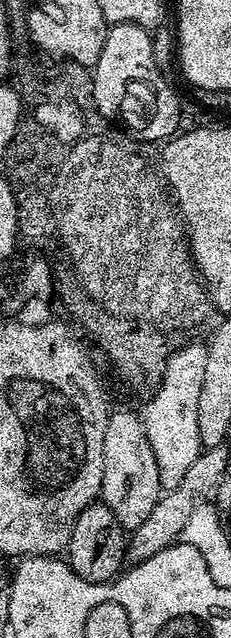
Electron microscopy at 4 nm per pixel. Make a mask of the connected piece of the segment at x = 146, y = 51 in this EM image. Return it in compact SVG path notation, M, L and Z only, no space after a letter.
M119 23L109 26L109 34L105 36L103 51L96 65L92 66L93 98L97 110L105 116L106 121L116 123L131 137L136 137L141 143L147 141L164 142L178 132L177 124L181 121L181 101L175 90L169 86L167 78L161 74L161 65L157 62L157 53L153 50L154 34L135 23Z

